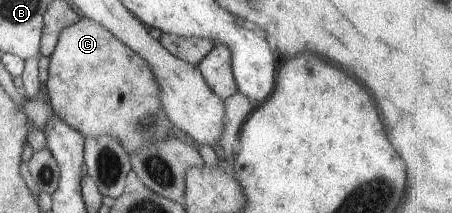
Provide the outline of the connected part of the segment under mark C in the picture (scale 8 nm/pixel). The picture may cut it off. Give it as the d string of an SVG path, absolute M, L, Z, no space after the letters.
M82 17L66 26L59 33L53 52L48 58L44 86L50 107L67 126L78 130L84 137L112 136L129 156L141 149L145 142L148 145L168 136L178 135L175 126L162 109L160 90L150 66L95 21Z

